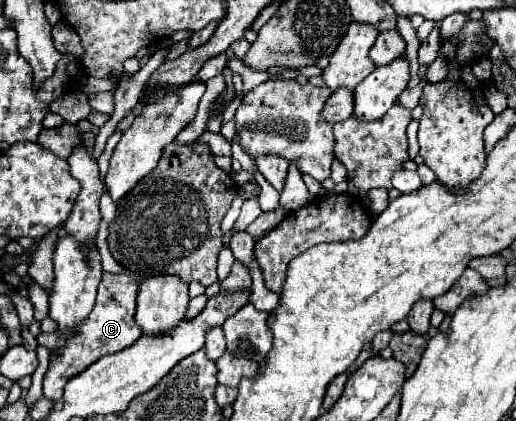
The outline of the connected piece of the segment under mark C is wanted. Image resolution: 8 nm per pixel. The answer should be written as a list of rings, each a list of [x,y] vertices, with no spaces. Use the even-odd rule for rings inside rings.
[[[103,272],[95,305],[77,332],[53,332],[45,334],[41,332],[37,336],[37,342],[45,346],[51,354],[49,360],[49,370],[43,380],[43,396],[47,400],[59,400],[63,386],[67,384],[69,378],[81,374],[89,364],[97,362],[105,354],[115,354],[127,346],[131,346],[143,332],[137,328],[135,322],[135,294],[137,294],[137,282],[129,274],[113,274],[113,272]]]

